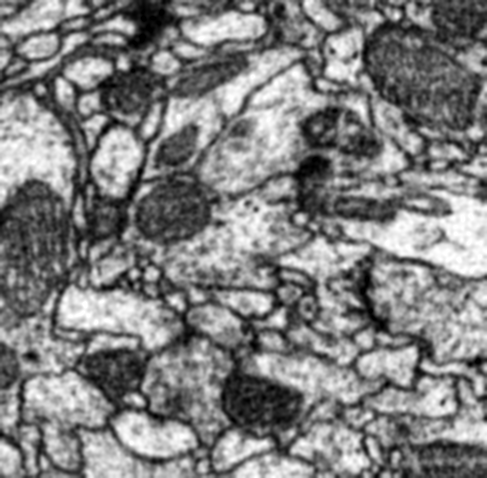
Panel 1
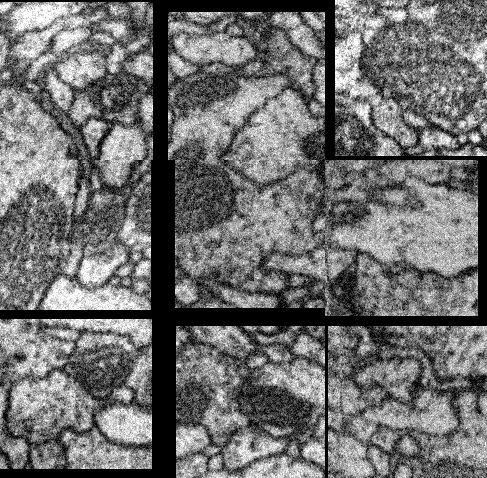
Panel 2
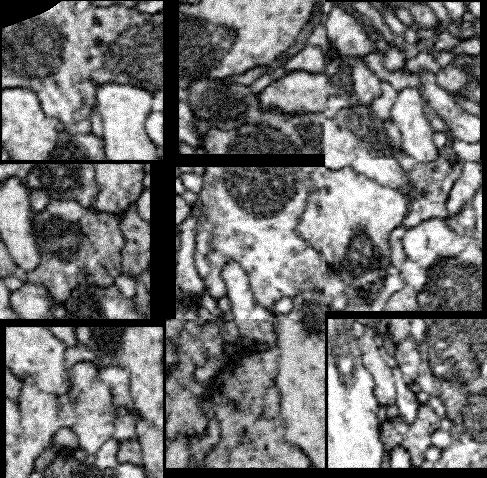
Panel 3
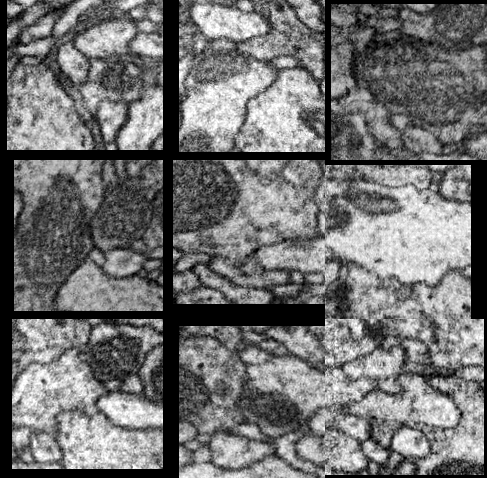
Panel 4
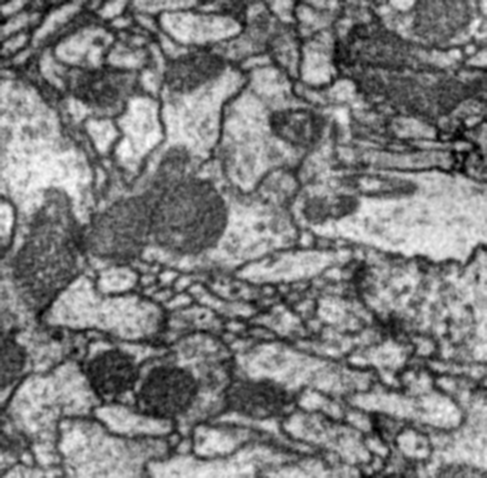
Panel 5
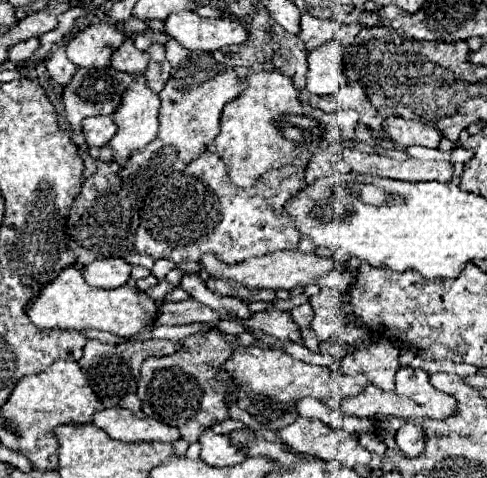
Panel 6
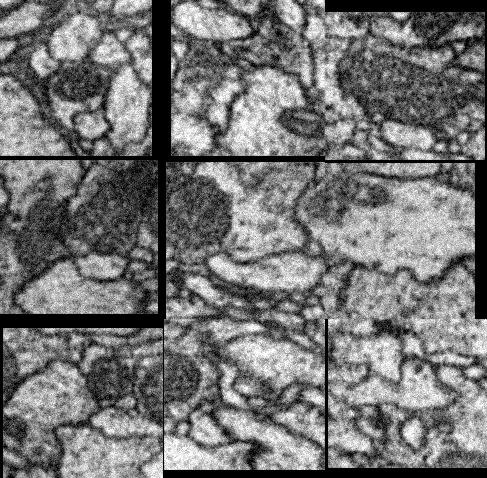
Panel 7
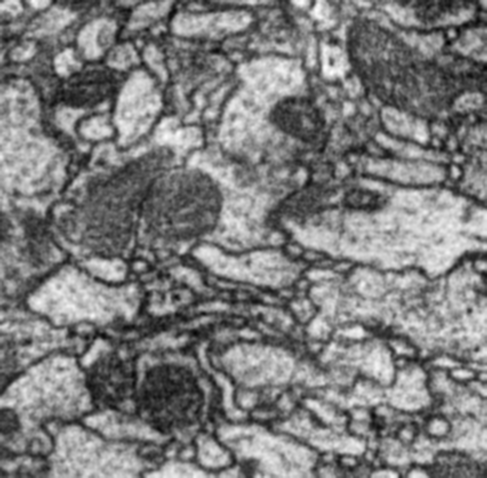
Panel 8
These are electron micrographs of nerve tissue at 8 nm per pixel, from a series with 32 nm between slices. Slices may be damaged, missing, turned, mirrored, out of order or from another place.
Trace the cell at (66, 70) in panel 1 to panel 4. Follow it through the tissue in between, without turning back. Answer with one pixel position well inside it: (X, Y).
(107, 39)

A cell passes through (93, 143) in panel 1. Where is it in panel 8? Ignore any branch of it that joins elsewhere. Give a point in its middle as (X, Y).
(96, 128)

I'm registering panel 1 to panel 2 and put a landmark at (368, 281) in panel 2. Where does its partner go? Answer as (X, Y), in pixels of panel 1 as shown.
(381, 276)

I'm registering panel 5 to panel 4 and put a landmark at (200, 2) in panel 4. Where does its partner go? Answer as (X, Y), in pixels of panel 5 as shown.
(170, 9)

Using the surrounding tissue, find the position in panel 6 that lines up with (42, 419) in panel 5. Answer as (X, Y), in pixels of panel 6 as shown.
(41, 426)

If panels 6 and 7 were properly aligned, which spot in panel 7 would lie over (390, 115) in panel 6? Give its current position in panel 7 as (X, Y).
(388, 122)

